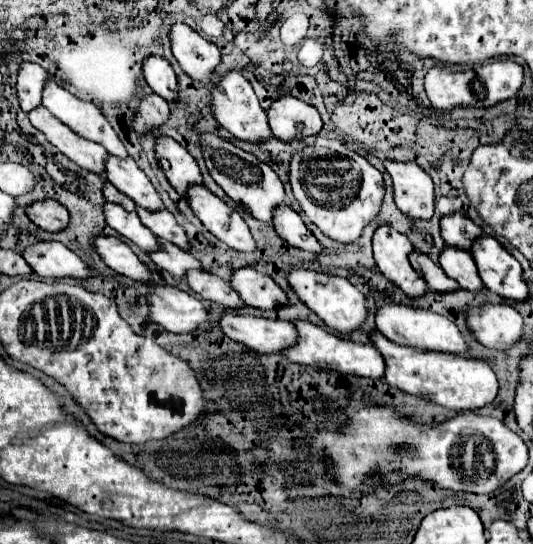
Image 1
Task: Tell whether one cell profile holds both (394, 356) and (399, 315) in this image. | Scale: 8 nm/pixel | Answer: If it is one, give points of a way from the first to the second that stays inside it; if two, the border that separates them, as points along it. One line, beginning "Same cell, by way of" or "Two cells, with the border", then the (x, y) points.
Two cells, with the border (377, 330), (389, 342), (395, 343), (397, 346), (427, 352), (433, 351), (437, 354), (449, 356), (465, 358), (471, 356)

